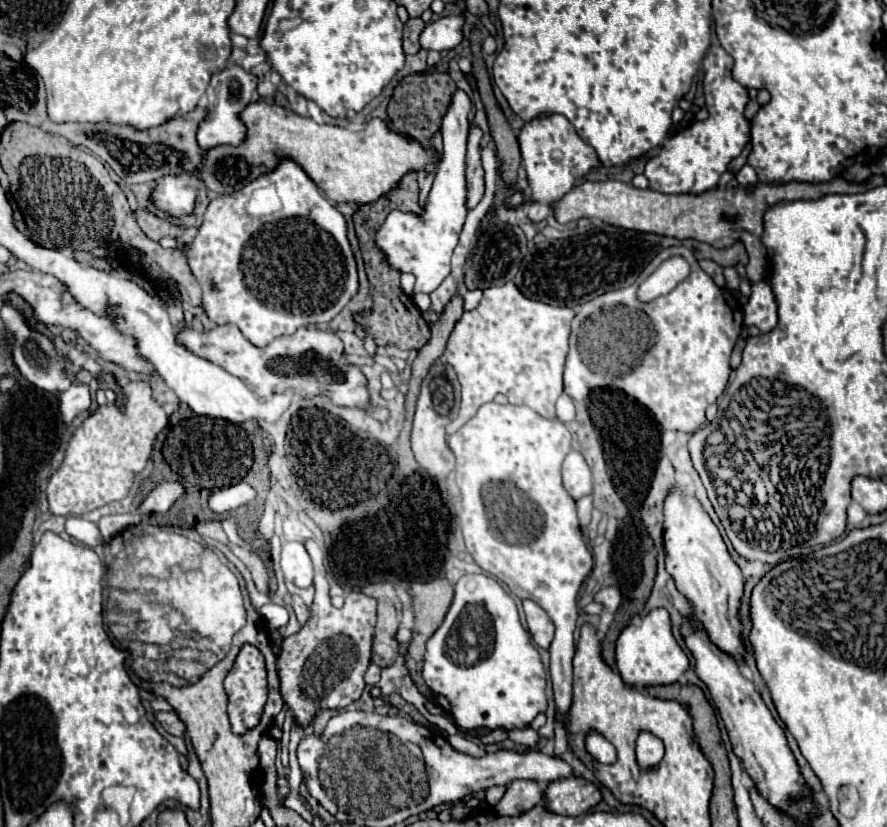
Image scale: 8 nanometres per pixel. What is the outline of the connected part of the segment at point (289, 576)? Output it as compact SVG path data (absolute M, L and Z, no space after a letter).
M291 542L281 552L281 570L287 582L299 588L309 588L313 584L311 558L301 542Z

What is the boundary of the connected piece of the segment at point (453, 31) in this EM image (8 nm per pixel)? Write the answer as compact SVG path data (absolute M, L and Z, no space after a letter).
M445 16L425 26L421 34L423 50L451 50L463 40L463 18L461 16Z

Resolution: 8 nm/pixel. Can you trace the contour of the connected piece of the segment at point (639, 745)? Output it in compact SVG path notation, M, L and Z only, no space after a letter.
M641 732L636 740L636 760L641 768L651 768L657 766L663 758L663 742L649 734Z

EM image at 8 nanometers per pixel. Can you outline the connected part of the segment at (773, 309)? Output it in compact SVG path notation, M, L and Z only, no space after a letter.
M767 282L751 284L751 298L745 304L745 326L757 326L761 334L777 326L777 304Z

